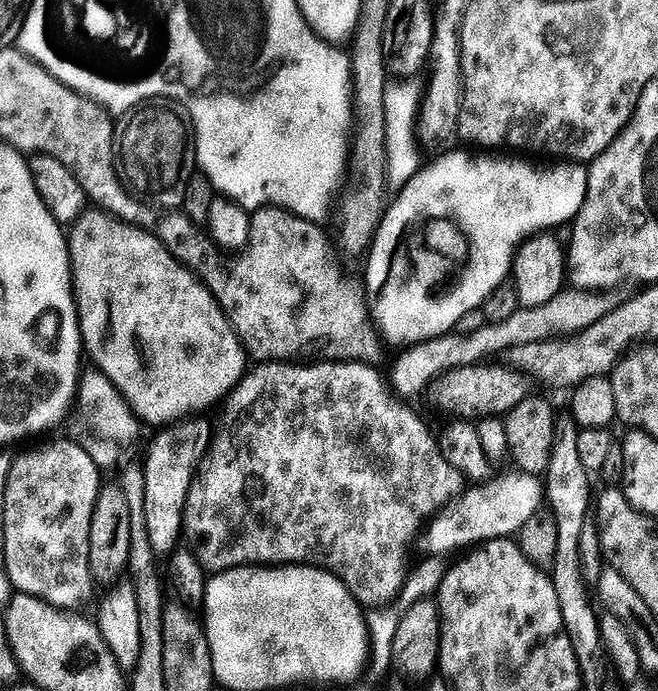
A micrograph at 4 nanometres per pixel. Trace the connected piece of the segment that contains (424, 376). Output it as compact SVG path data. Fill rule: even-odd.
M533 307L522 308L510 315L508 319L484 326L471 335L460 336L448 333L438 339L428 340L424 344L415 345L407 349L396 362L394 372L390 375L390 384L399 399L406 402L420 397L428 388L447 372L464 366L479 365L486 357L510 351L516 346L534 343L532 336L528 336L528 326L532 328ZM524 332L524 334L522 334ZM524 336L524 338L522 338Z

